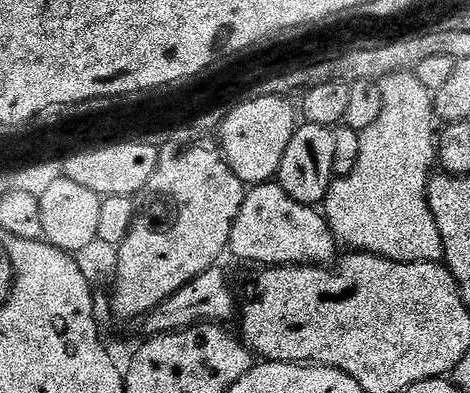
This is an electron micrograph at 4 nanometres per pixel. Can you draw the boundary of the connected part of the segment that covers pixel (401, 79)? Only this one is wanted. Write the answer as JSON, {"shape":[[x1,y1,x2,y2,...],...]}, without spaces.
{"shape":[[414,71,389,74,378,81,381,86,381,115,369,130,359,133,361,154,357,154,357,166,351,175,332,179,331,188,321,208,327,217,332,232,343,238,346,232,372,232,375,240,365,244,366,251,387,260,400,260,403,264,430,260,443,260,443,243,437,230,437,222,427,201,427,181,437,164,437,117,435,97,425,90,425,85,416,78]]}

